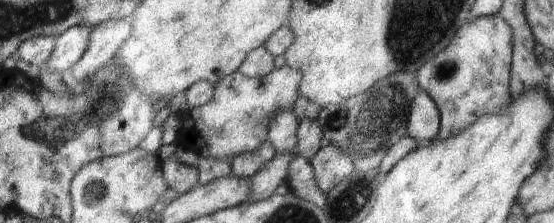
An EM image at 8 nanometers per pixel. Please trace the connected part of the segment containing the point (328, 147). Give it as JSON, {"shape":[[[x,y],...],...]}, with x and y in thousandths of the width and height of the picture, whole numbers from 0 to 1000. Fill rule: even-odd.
{"shape":[[[587,641],[560,713],[572,834],[590,865],[643,762],[637,713],[605,650]]]}

